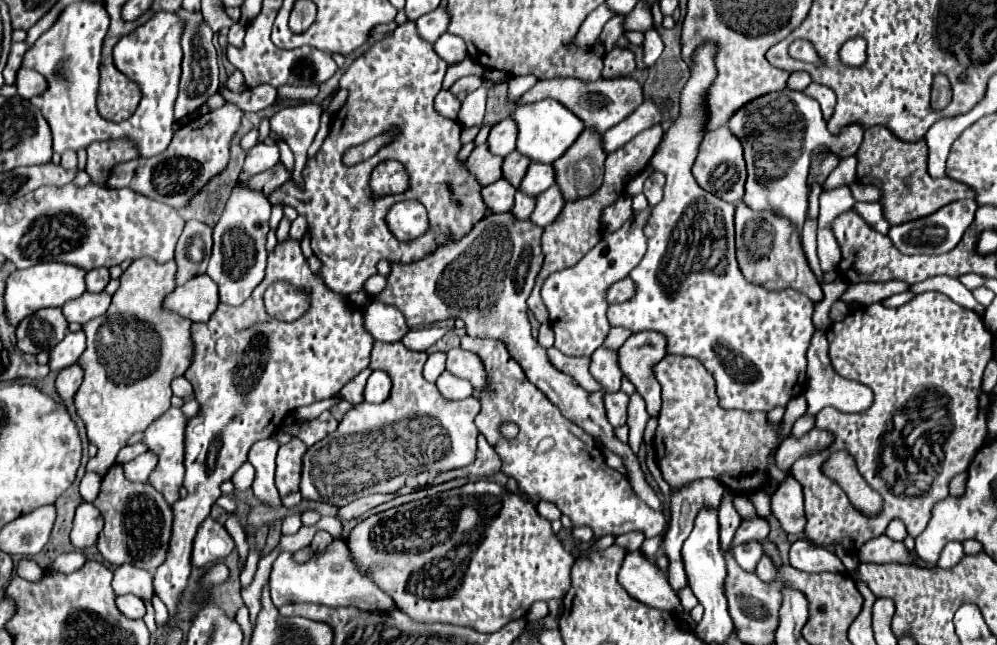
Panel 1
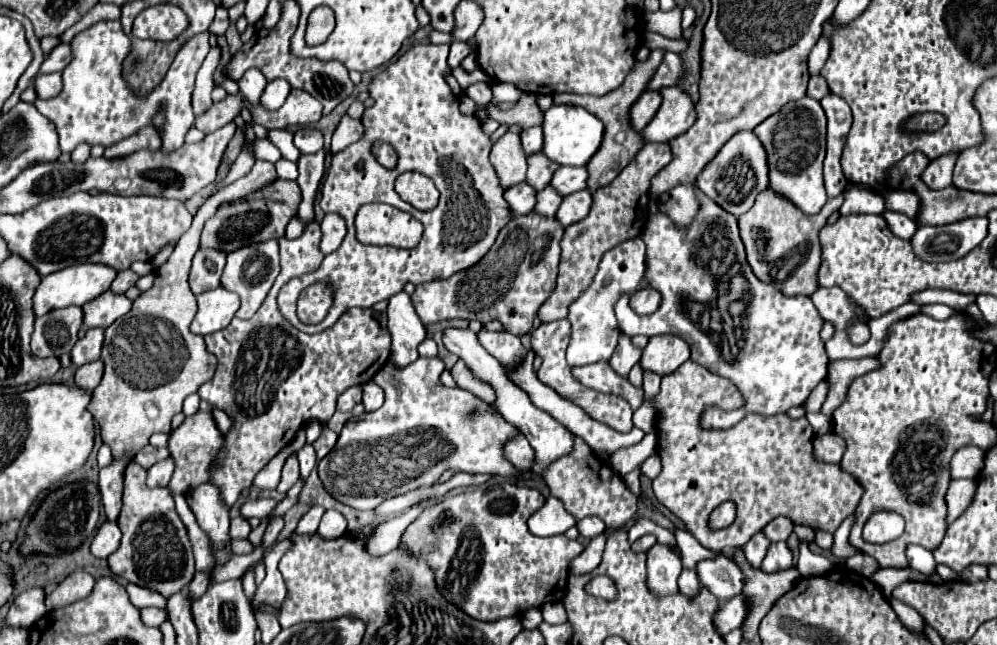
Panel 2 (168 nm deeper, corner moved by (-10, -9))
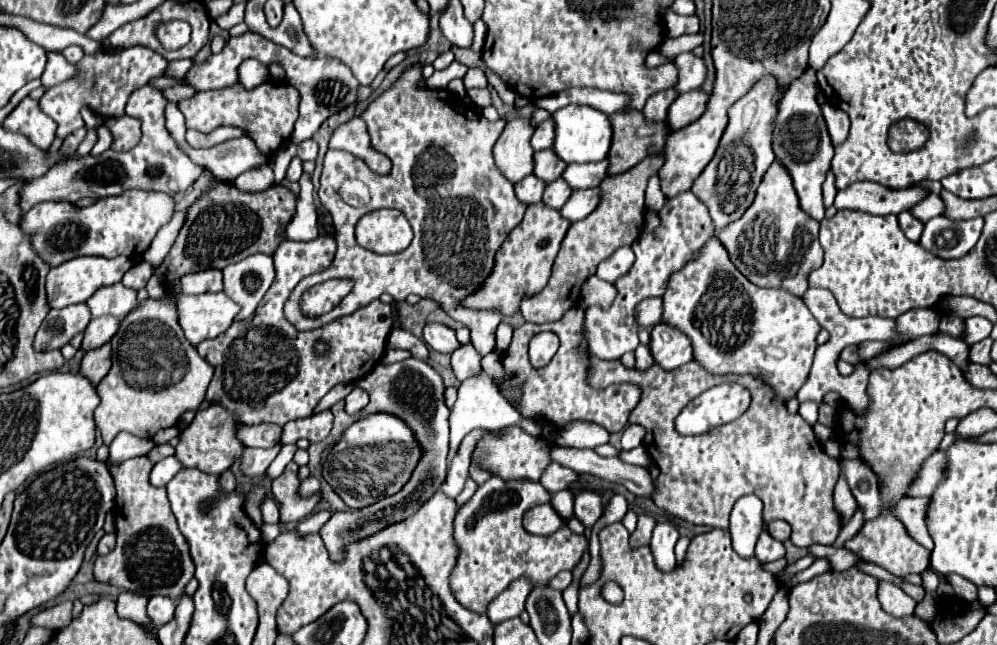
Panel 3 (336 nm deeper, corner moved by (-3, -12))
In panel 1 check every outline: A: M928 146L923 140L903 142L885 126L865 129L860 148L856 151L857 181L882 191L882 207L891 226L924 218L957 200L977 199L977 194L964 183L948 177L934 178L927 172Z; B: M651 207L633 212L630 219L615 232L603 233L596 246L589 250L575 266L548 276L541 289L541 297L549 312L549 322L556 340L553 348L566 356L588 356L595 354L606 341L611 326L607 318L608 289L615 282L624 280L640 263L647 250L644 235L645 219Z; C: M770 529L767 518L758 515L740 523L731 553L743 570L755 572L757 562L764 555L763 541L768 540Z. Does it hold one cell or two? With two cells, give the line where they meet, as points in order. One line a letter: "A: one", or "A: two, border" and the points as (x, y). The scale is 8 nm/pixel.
A: one
B: one
C: two, border (762, 541), (750, 539), (734, 544)

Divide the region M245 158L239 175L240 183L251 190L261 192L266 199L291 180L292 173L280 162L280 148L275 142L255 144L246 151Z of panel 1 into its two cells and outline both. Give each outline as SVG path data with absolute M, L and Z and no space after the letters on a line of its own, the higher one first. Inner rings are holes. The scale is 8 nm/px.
M275 142L268 144L255 144L253 148L246 151L246 160L244 167L239 175L239 181L242 183L250 176L255 176L259 172L266 172L279 164L280 162L280 148Z
M279 162L279 164L273 166L272 169L266 172L259 172L259 174L255 174L255 176L250 176L241 184L251 190L261 192L267 199L270 194L273 194L273 192L280 186L283 186L285 182L289 182L291 177L292 173L284 167L282 162Z

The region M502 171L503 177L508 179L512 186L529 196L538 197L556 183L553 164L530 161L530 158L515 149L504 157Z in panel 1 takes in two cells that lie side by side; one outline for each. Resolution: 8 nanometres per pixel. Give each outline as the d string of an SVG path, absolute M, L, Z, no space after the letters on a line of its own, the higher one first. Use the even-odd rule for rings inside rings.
M514 149L511 154L504 157L502 165L503 177L508 179L508 182L511 182L512 186L519 189L530 164L530 158L524 156L524 154L520 154Z
M531 161L519 190L529 196L538 197L539 194L551 188L554 183L556 183L556 171L553 164Z

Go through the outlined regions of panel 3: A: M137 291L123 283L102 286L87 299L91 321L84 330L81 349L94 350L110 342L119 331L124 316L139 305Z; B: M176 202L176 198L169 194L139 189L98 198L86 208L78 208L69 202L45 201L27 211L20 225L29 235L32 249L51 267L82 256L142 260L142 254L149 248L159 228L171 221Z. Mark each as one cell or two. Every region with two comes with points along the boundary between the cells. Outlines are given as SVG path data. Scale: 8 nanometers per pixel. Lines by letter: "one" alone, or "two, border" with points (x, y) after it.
A: two, border (123, 317), (106, 315), (92, 318)
B: one

